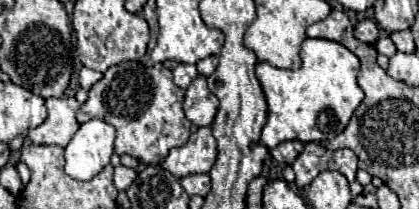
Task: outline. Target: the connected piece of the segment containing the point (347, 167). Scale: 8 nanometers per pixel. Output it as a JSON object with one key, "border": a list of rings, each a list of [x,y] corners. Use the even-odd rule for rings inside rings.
{"border":[[[310,142],[304,146],[304,152],[294,160],[292,170],[296,172],[296,186],[308,186],[322,170],[338,170],[342,172],[348,182],[356,180],[358,158],[348,148],[342,150],[326,150],[324,146]]]}

